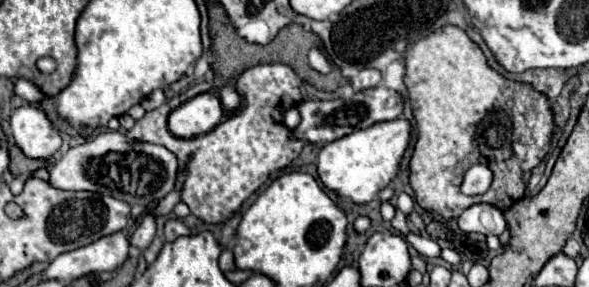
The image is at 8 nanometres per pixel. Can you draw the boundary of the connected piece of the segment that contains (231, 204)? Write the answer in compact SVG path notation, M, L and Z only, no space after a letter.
M255 65L245 69L237 79L237 91L243 97L241 109L237 109L231 117L225 117L207 135L199 135L193 139L173 137L167 129L167 115L187 99L207 89L207 83L197 83L187 91L175 95L173 99L165 101L161 107L147 111L139 121L135 121L135 127L127 131L127 137L131 141L167 147L177 157L179 171L187 171L181 189L181 201L197 219L207 223L221 223L229 219L241 207L241 203L267 181L271 171L289 167L299 157L303 141L297 139L293 131L283 123L283 113L299 105L303 97L299 91L297 75L289 65Z

